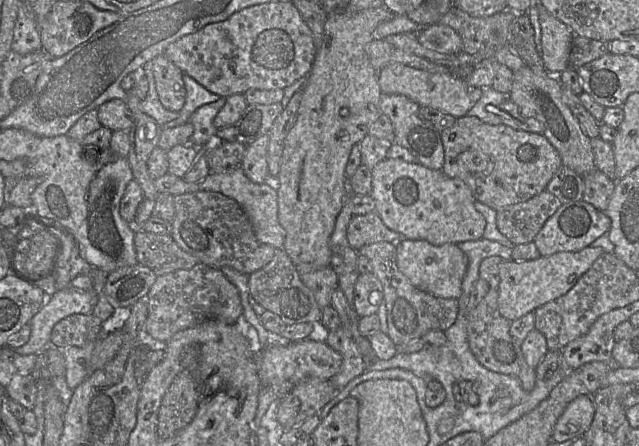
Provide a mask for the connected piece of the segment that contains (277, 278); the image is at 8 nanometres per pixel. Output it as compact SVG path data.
M277 248L268 264L248 275L248 286L250 295L265 309L279 315L287 325L322 320L322 310L314 293L304 284L297 266L283 248Z

